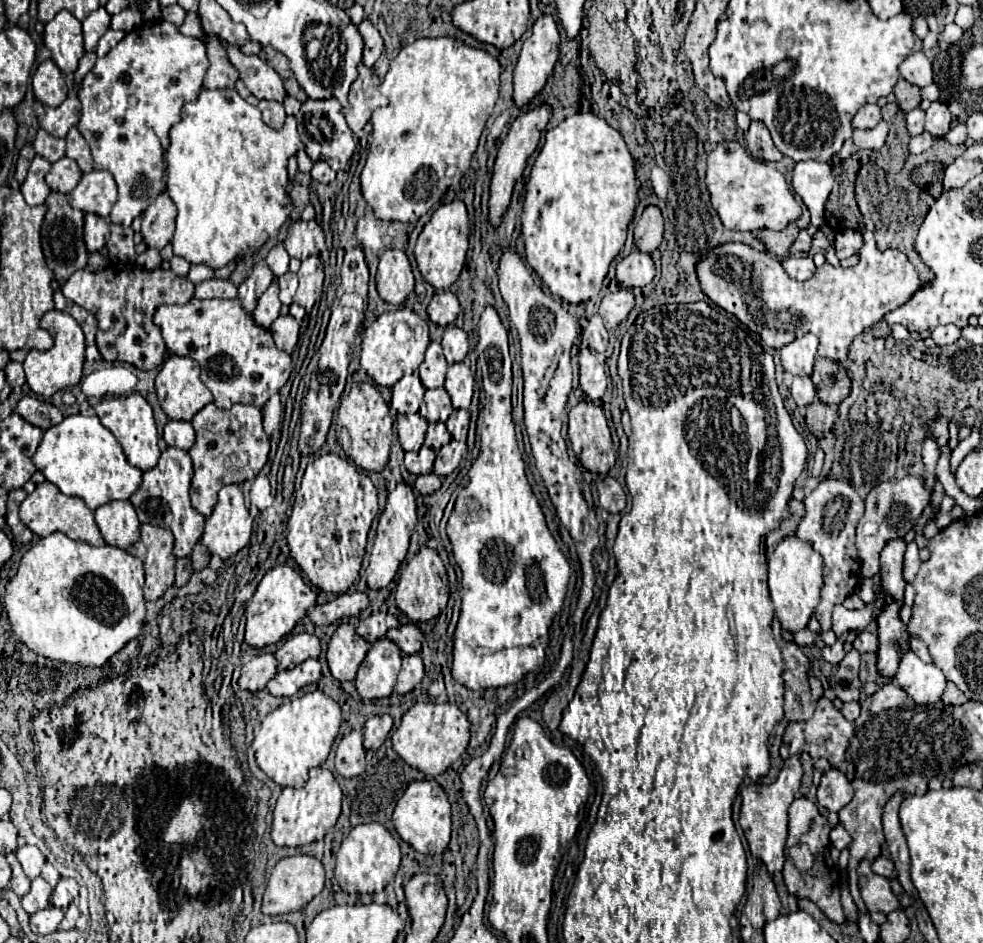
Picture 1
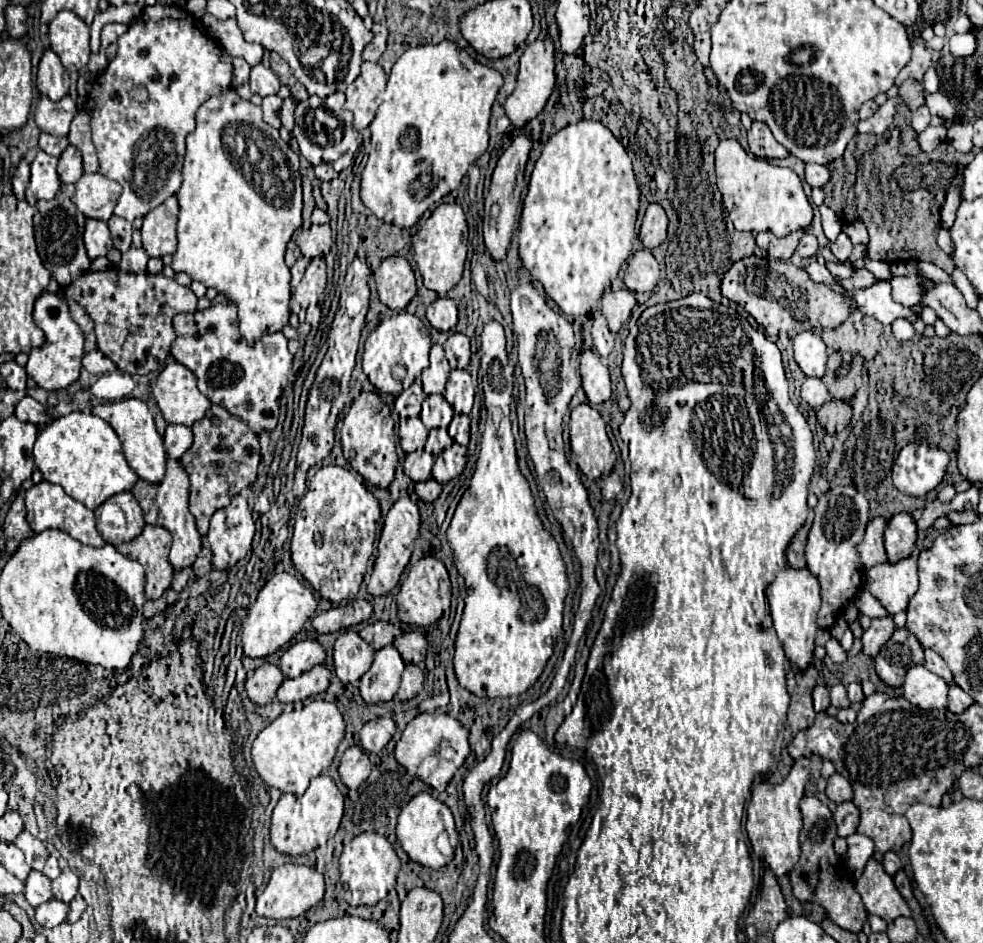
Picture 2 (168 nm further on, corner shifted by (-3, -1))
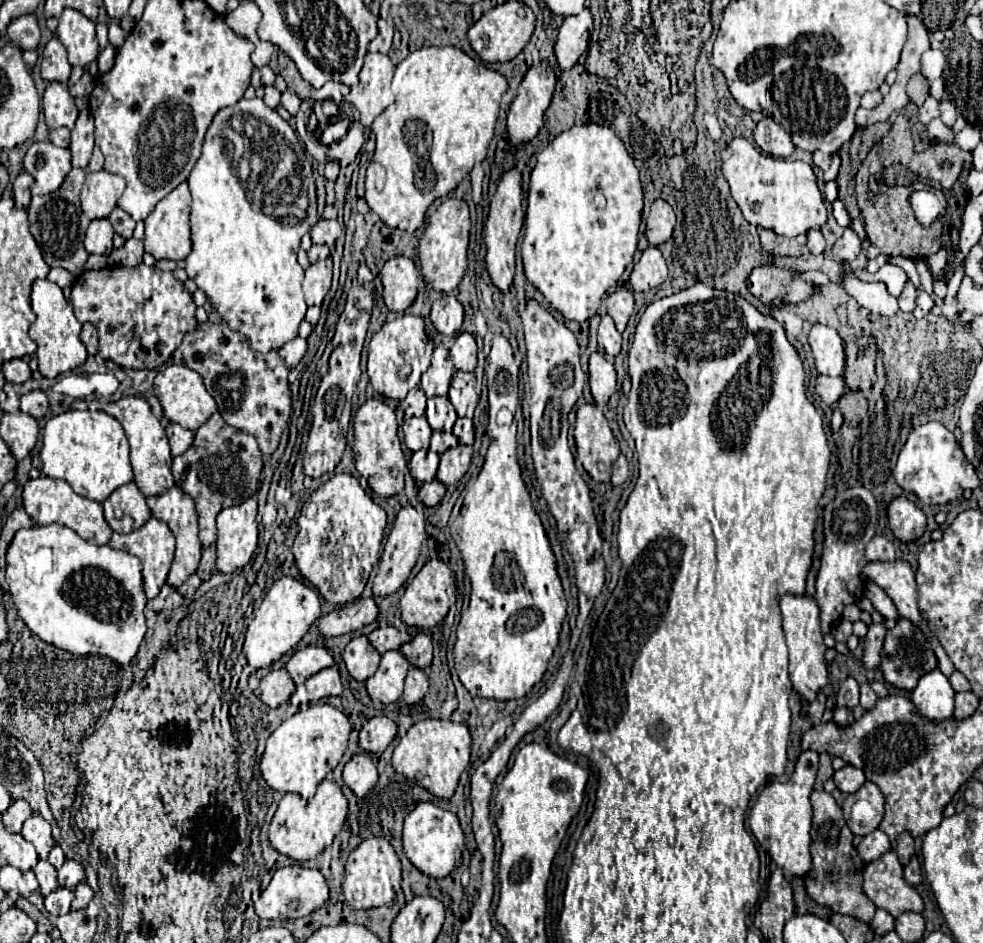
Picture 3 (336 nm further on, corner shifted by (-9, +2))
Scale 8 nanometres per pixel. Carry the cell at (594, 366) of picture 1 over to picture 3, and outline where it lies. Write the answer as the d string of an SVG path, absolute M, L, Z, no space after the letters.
M591 353L589 357L589 385L597 405L605 405L609 397L617 391L615 367L603 353Z

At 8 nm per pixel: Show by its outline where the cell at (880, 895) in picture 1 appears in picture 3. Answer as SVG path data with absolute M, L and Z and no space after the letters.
M887 851L881 859L865 867L863 891L875 903L875 907L885 909L893 917L899 917L905 911L923 911L919 893L903 879L903 867L895 851Z

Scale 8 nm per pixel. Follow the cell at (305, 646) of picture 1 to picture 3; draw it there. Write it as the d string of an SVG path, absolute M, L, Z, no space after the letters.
M307 645L305 649L299 649L291 655L291 659L287 661L287 671L293 677L293 681L299 685L303 683L309 675L331 667L333 665L333 655L319 645Z

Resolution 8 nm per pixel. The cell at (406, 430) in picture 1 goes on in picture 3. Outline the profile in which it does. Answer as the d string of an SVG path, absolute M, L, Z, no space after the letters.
M411 417L405 419L403 423L403 435L405 435L405 445L411 451L427 449L431 441L431 427L425 417Z

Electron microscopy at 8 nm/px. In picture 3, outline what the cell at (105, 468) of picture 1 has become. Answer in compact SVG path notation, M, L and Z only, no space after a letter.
M65 411L47 421L41 449L43 473L65 479L81 497L103 503L117 487L133 481L129 443L121 423L103 411Z

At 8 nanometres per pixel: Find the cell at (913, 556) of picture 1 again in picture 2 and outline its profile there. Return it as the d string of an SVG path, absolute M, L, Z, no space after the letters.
M913 556L895 564L883 562L865 570L865 588L887 608L889 614L907 610L911 596L917 592L917 560Z

